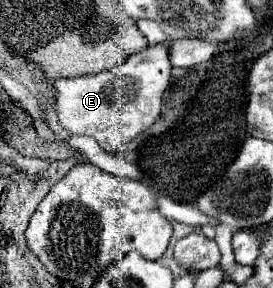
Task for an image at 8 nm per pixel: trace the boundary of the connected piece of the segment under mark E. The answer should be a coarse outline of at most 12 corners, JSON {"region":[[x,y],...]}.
{"region":[[168,42],[56,82],[64,130],[106,152],[148,130],[170,84]]}

